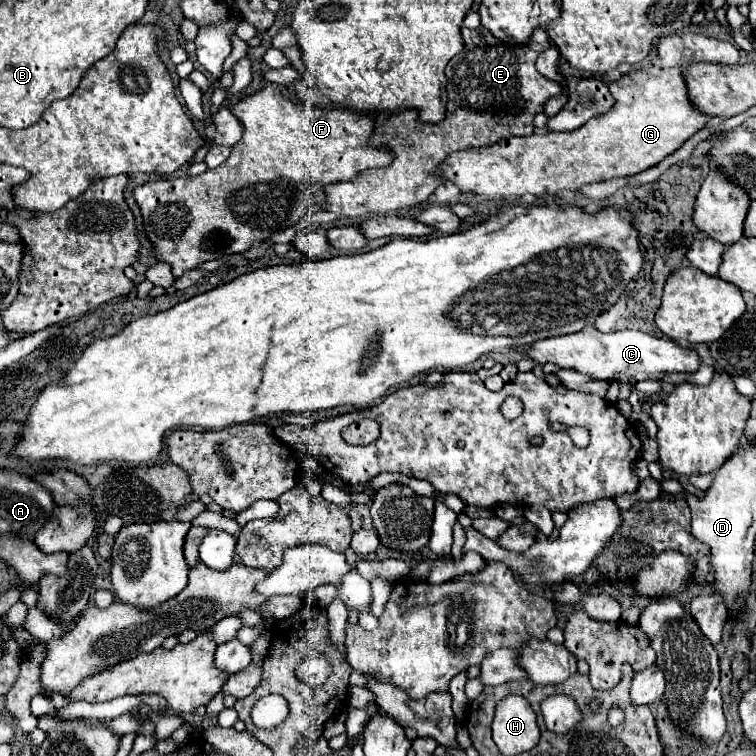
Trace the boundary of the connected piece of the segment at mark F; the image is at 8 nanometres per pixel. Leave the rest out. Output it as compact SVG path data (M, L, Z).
M266 84L264 90L242 98L232 108L232 114L240 120L244 134L224 164L200 176L158 179L134 188L134 198L142 210L144 232L152 242L154 258L158 262L168 262L176 278L188 268L196 268L224 254L246 252L254 242L268 240L274 232L296 226L306 214L318 212L314 204L322 202L324 196L320 196L320 188L324 184L354 180L362 170L384 168L392 160L390 152L368 146L368 138L374 130L372 118L348 108L294 104L278 92L276 84Z

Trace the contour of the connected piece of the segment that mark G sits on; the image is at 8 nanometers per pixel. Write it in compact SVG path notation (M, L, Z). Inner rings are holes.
M644 66L640 70L624 74L620 80L610 82L608 86L616 100L616 104L612 106L612 112L606 112L604 116L596 116L588 120L588 124L580 126L574 132L544 132L544 134L500 140L494 146L452 152L438 166L440 176L456 184L462 194L478 194L488 200L520 198L526 192L534 194L536 198L556 196L562 190L580 190L582 186L592 184L592 182L604 182L610 178L632 176L632 174L644 172L656 166L658 162L662 162L674 150L678 150L688 138L692 138L708 122L708 116L704 116L702 112L696 112L692 108L692 102L688 100L688 88L684 88L682 68Z

